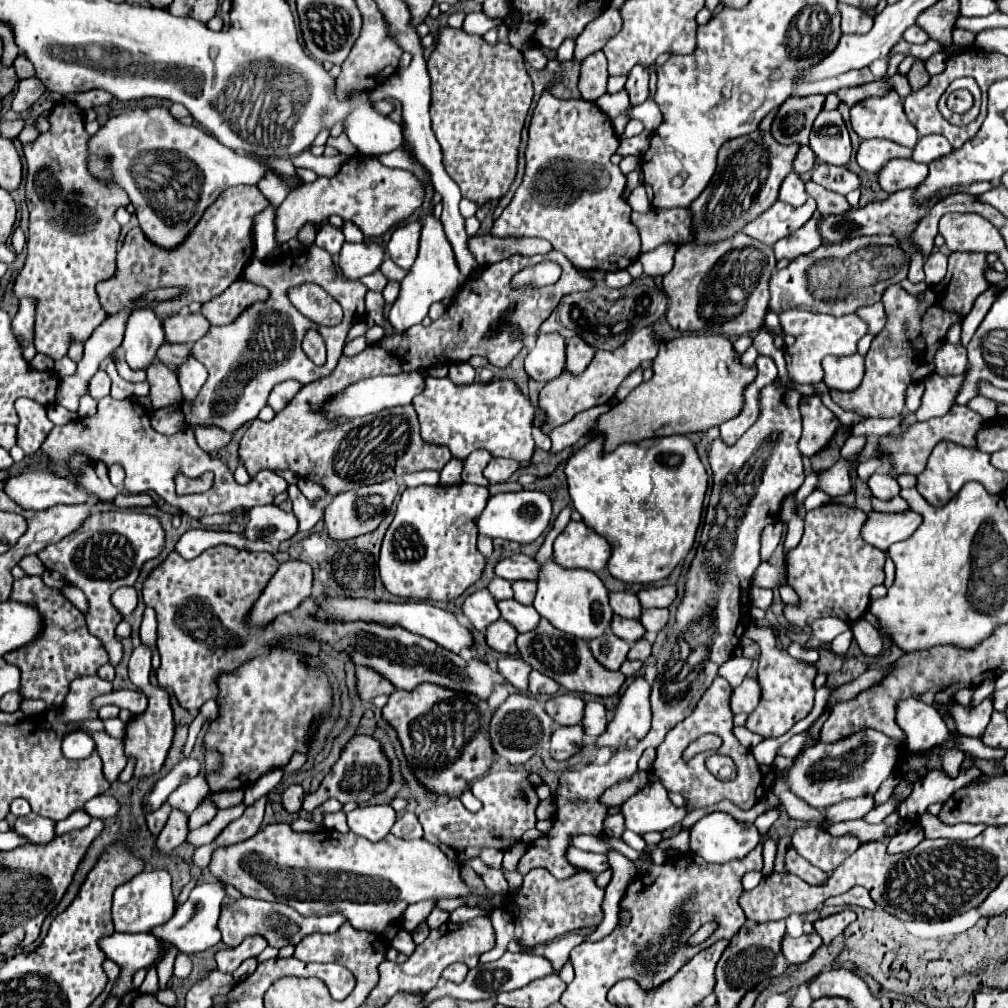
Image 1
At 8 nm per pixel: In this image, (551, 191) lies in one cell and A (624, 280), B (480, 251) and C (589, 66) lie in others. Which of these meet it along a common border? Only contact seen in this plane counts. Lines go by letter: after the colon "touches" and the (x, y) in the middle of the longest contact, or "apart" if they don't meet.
A: touches (615, 271)
B: touches (524, 236)
C: touches (587, 100)

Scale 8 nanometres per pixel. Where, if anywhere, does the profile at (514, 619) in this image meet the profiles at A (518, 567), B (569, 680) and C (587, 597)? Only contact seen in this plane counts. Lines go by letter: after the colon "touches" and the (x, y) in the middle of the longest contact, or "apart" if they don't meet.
A: apart
B: touches (532, 628)
C: touches (536, 610)

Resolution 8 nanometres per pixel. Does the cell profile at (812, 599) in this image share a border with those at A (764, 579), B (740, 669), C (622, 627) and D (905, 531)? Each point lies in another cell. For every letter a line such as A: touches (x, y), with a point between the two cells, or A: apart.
A: touches (786, 572)
B: apart
C: apart
D: touches (869, 541)

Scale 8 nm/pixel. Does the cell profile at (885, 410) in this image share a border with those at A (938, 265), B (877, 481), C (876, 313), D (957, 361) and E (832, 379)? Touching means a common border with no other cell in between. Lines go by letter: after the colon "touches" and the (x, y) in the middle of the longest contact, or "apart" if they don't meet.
A: touches (943, 277)
B: apart
C: touches (885, 311)
D: touches (934, 356)
E: touches (857, 385)

